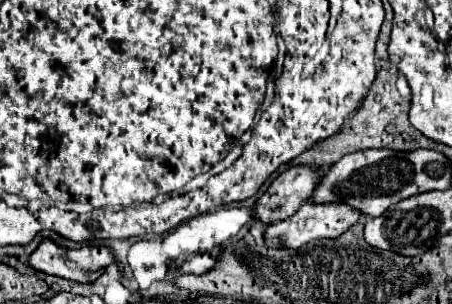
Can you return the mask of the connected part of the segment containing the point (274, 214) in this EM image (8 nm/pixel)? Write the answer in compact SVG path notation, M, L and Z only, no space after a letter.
M298 166L282 172L256 200L252 216L262 224L286 220L308 200L308 194L312 194L318 180L312 166Z

